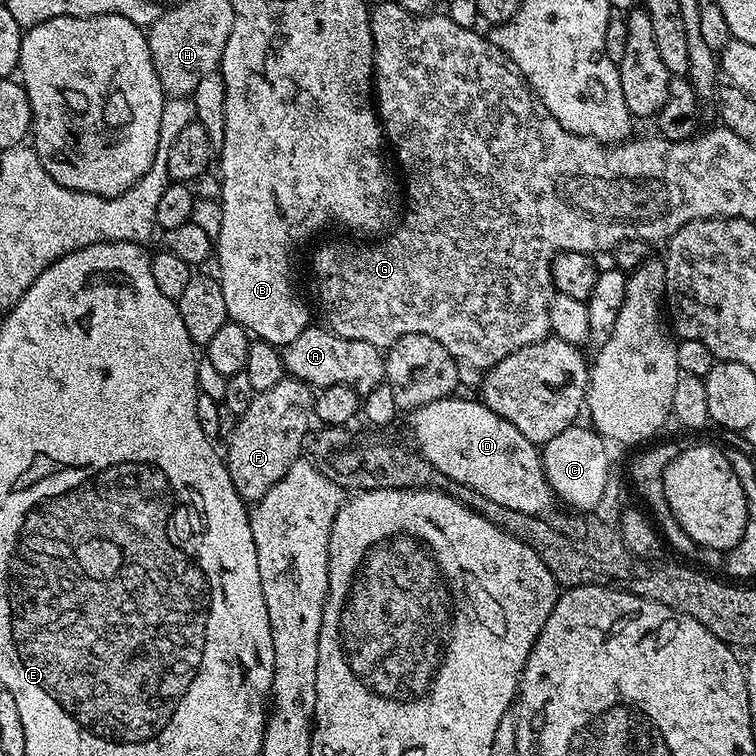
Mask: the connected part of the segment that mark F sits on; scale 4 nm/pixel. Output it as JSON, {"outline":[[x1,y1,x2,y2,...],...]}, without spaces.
{"outline":[[285,375,278,386,255,393,245,412,235,417,236,425,228,436,226,463,230,482,234,482,234,490,245,502,264,497,284,477,286,470,301,459,314,424,315,407,316,392,312,385]]}

